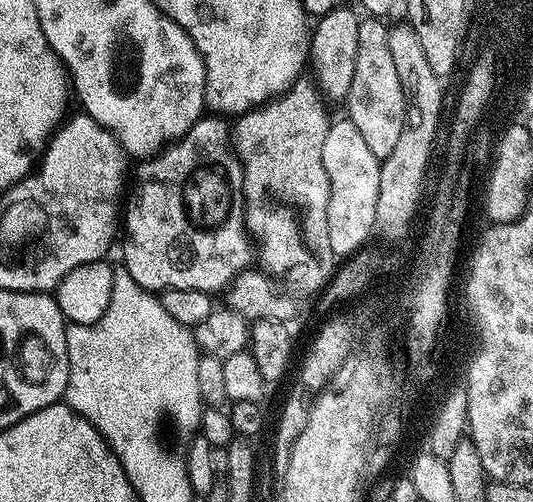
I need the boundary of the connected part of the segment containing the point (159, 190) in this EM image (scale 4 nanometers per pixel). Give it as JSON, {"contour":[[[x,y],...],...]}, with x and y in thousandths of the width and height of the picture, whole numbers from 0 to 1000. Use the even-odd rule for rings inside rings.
{"contour":[[[381,229],[334,281],[310,291],[300,305],[266,319],[257,337],[257,355],[248,355],[246,382],[238,392],[238,406],[231,416],[231,472],[235,464],[235,520],[231,534],[268,572],[278,584],[300,588],[315,582],[317,576],[341,576],[343,580],[381,580],[394,588],[407,588],[407,582],[428,578],[437,560],[452,544],[469,534],[467,528],[478,520],[478,488],[467,482],[471,476],[469,458],[463,454],[463,414],[460,392],[460,335],[454,329],[445,299],[439,295],[437,267],[433,249],[422,241],[424,235],[415,229]]]}

